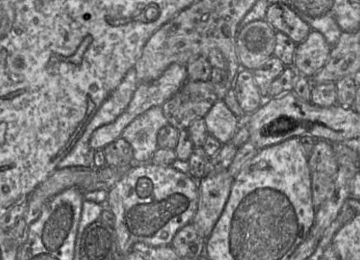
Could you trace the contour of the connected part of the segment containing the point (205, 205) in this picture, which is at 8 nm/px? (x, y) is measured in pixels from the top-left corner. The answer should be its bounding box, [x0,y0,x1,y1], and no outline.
[192,171,233,239]

